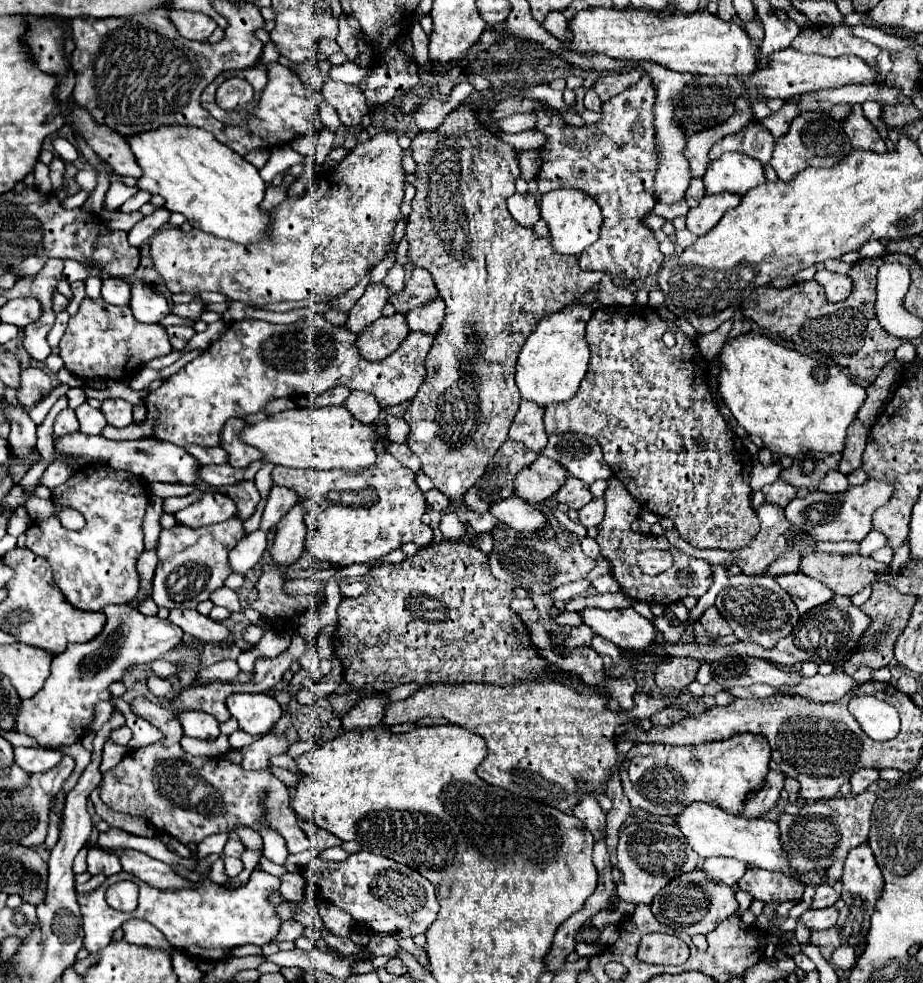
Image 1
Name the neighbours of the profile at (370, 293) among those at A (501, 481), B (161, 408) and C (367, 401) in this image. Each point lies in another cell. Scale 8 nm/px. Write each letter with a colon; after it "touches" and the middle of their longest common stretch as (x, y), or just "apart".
A: apart
B: touches (350, 330)
C: apart

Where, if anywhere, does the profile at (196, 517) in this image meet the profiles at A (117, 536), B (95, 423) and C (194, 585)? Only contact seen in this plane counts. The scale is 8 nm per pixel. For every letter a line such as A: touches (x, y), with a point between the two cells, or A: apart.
A: apart
B: apart
C: touches (206, 525)

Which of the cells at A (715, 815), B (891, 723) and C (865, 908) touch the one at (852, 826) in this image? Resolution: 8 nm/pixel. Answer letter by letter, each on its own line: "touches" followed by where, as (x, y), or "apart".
A: touches (787, 853)
B: apart
C: touches (852, 847)

